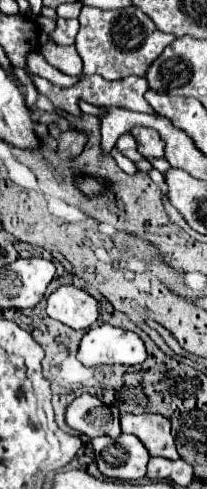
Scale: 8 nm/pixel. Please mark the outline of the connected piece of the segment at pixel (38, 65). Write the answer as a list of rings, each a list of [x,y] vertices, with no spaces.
[[[31,51],[31,55],[27,55],[27,71],[37,75],[37,77],[43,77],[43,79],[51,81],[57,87],[71,87],[79,81],[77,77],[69,77],[69,75],[61,73],[59,69],[51,67],[39,51]]]

